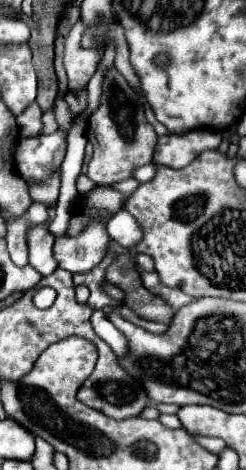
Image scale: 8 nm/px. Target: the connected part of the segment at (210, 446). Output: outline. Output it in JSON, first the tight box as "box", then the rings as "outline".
{"box":[193,436,227,454],"outline":[[[193,436],[193,438],[195,438],[203,448],[207,448],[207,450],[209,450],[209,452],[213,452],[213,454],[219,454],[219,452],[221,452],[221,448],[225,448],[225,446],[227,446],[221,438],[203,438],[203,436],[201,436],[201,438],[199,438],[199,436]]]}

